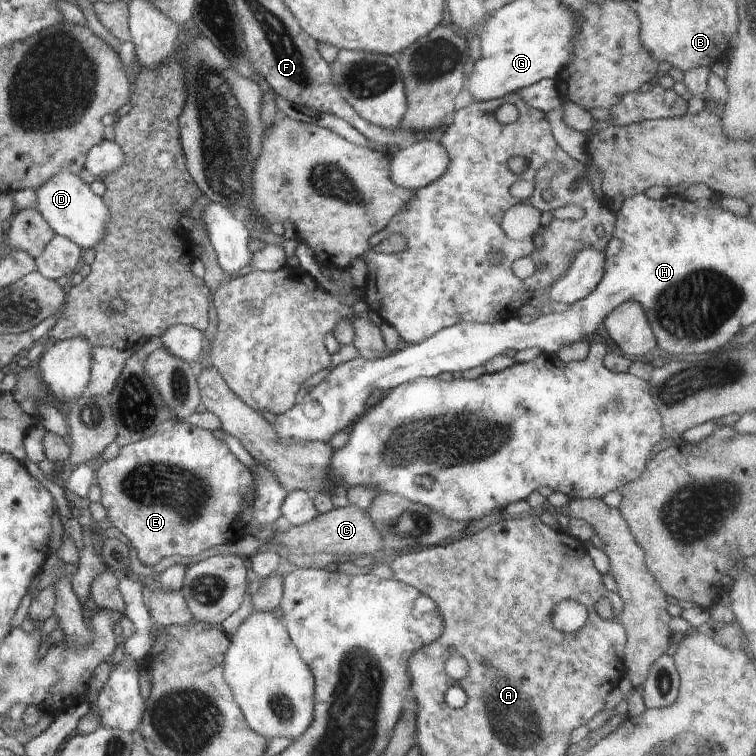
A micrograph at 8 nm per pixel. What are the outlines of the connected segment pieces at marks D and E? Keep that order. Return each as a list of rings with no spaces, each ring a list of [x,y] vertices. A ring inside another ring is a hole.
[[[64,168],[54,173],[52,178],[36,190],[36,206],[53,227],[57,235],[65,236],[81,249],[93,248],[101,241],[105,233],[105,224],[109,221],[109,208],[106,200],[94,194],[90,185]]]
[[[170,417],[162,421],[155,432],[148,438],[143,438],[131,445],[124,445],[120,448],[119,454],[115,459],[100,461],[95,474],[96,483],[100,486],[102,495],[100,504],[104,506],[107,517],[110,518],[110,522],[112,522],[113,526],[118,528],[118,530],[130,540],[130,546],[133,548],[132,550],[134,550],[134,552],[136,551],[136,559],[140,560],[140,562],[147,567],[152,568],[156,566],[163,558],[168,558],[168,556],[192,558],[212,547],[224,545],[225,543],[233,543],[238,538],[247,534],[246,526],[240,527],[240,518],[243,510],[246,511],[247,507],[250,507],[255,499],[255,493],[257,492],[255,478],[250,474],[249,468],[245,467],[242,461],[237,460],[236,456],[232,454],[228,445],[213,435],[213,431],[201,429],[193,425],[189,420],[183,421]]]

